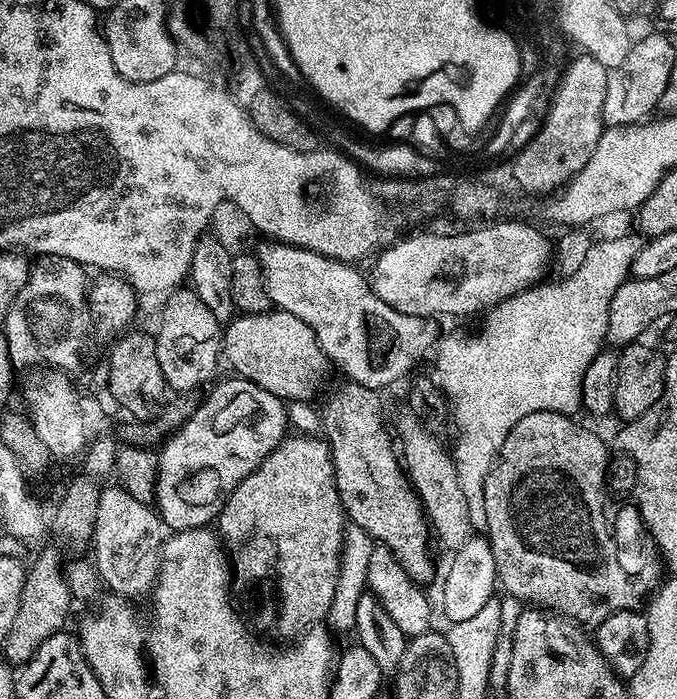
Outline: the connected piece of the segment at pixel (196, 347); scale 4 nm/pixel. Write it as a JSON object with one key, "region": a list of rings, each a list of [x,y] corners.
{"region":[[[176,290],[167,297],[168,305],[160,316],[160,329],[154,332],[156,341],[156,366],[159,375],[163,376],[165,385],[173,388],[176,394],[191,393],[191,388],[204,384],[216,372],[216,363],[222,360],[222,325],[216,321],[214,314],[202,306],[196,293],[191,290]]]}

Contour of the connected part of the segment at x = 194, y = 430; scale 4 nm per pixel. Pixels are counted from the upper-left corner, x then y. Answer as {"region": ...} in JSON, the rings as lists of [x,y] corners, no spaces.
{"region":[[[231,379],[222,381],[205,398],[204,405],[201,408],[199,405],[189,419],[167,437],[169,440],[159,445],[154,507],[165,525],[176,532],[211,525],[218,516],[217,505],[228,499],[242,478],[255,470],[282,443],[289,431],[285,401],[272,396],[270,390],[262,390],[262,386],[254,382]]]}

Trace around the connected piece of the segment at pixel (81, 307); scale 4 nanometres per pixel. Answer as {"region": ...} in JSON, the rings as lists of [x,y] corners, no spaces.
{"region":[[[40,256],[31,265],[31,272],[28,275],[28,281],[25,286],[22,287],[20,293],[14,298],[13,304],[9,308],[9,313],[6,314],[5,320],[2,323],[2,335],[6,338],[8,343],[8,353],[12,359],[13,369],[20,370],[20,368],[26,368],[25,370],[35,369],[37,366],[43,366],[45,369],[60,369],[63,372],[72,374],[75,373],[75,368],[80,364],[80,351],[84,348],[84,339],[90,336],[90,315],[89,315],[89,285],[90,276],[86,271],[85,265],[74,262],[70,258],[62,258],[61,256]]]}

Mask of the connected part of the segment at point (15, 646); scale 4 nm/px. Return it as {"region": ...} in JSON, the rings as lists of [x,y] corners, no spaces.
{"region":[[[56,552],[42,553],[41,556],[38,557],[37,560],[33,562],[32,568],[31,568],[31,564],[30,564],[30,571],[27,573],[27,575],[25,575],[24,585],[22,586],[22,602],[18,606],[18,614],[16,615],[16,617],[14,617],[14,626],[10,626],[10,634],[8,635],[8,637],[6,638],[6,642],[2,646],[2,652],[4,652],[4,656],[5,656],[5,657],[3,656],[3,659],[5,661],[7,661],[7,663],[9,665],[12,665],[12,666],[24,665],[24,663],[26,663],[28,661],[28,659],[34,653],[36,653],[36,651],[38,650],[38,646],[42,646],[42,642],[46,642],[46,638],[50,638],[55,632],[61,631],[61,629],[63,629],[65,627],[65,625],[67,625],[64,623],[66,623],[68,620],[68,611],[71,610],[72,604],[74,605],[74,597],[72,595],[71,590],[68,589],[68,581],[66,579],[65,573],[62,571],[62,564],[61,564],[61,568],[60,568],[59,554]]]}

